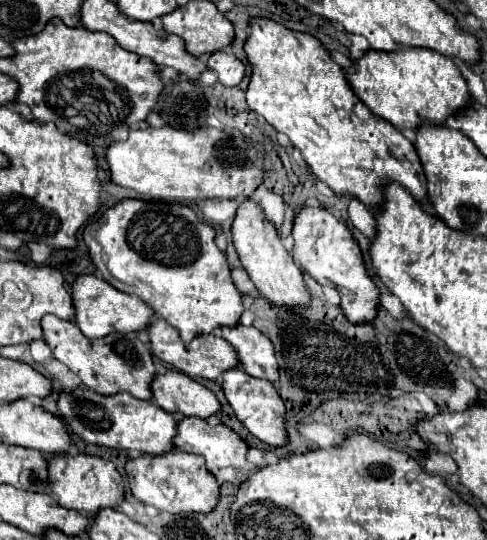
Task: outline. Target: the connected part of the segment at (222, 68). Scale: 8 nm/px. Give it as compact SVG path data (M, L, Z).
M220 51L220 53L210 55L208 67L216 71L218 81L226 87L236 87L246 75L246 65L240 59L236 59L234 53L230 51Z

